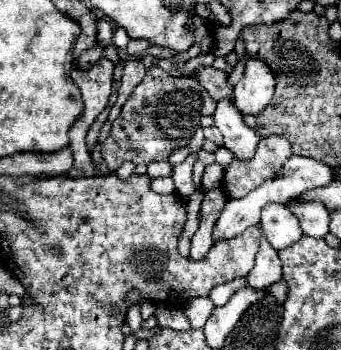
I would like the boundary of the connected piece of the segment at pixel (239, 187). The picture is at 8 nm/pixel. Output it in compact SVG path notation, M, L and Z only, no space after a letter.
M273 135L259 141L255 159L251 161L239 161L233 159L229 169L223 173L221 189L225 189L227 195L247 195L251 189L259 187L263 179L269 179L283 167L287 157L291 157L291 145L287 139Z

